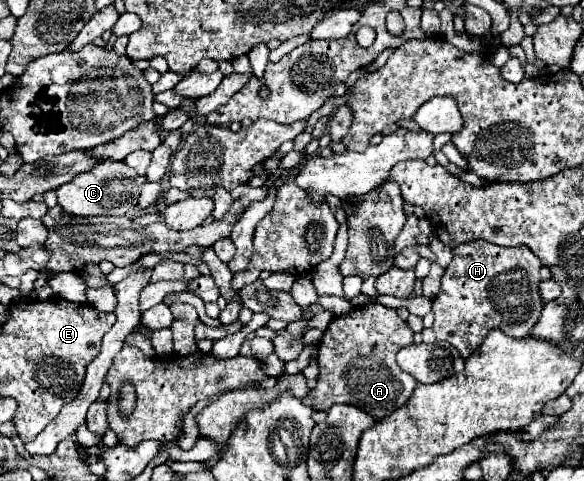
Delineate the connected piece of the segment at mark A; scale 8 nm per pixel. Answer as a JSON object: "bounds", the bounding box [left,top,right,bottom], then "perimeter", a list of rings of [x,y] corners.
{"bounds":[302,303,416,419],"perimeter":[[[368,303],[348,315],[334,317],[318,345],[318,385],[302,401],[316,411],[328,411],[334,403],[350,403],[374,419],[386,417],[390,411],[402,407],[416,387],[414,377],[394,363],[400,347],[412,343],[412,337],[414,331],[398,317],[396,309],[380,303]]]}

